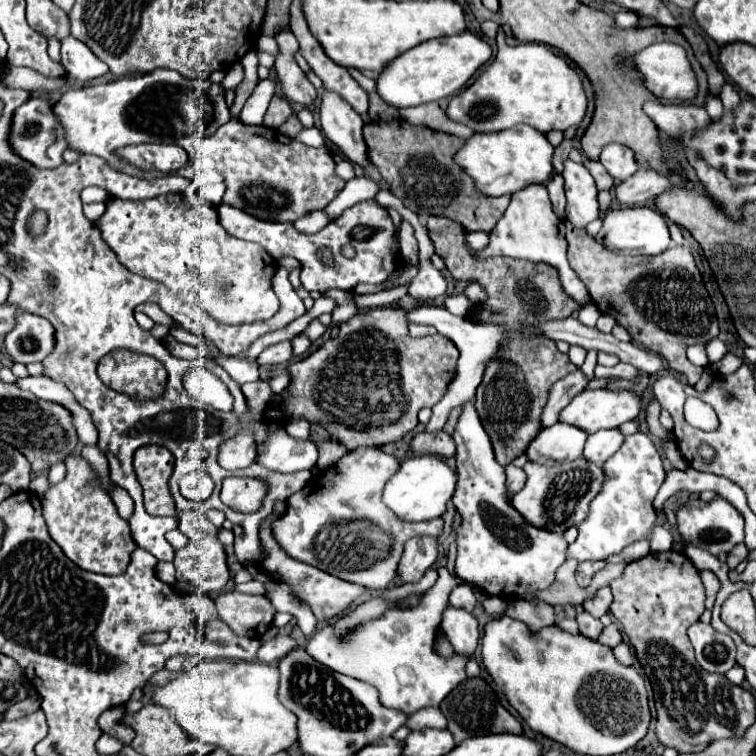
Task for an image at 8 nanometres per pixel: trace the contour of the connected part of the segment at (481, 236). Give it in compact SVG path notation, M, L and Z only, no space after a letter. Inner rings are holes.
M469 232L467 242L475 250L483 250L489 244L489 234L487 232Z

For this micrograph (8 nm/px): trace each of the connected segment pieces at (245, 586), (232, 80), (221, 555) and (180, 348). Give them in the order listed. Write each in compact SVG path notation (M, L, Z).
M257 580L236 584L234 590L230 592L241 592L241 594L249 594L249 596L266 596L263 584Z
M235 62L228 70L225 78L220 82L220 85L225 89L234 89L244 77L244 68L240 62Z
M201 508L187 510L187 512L177 512L177 518L179 518L179 530L185 536L189 536L189 544L175 552L175 560L173 562L159 562L157 576L165 584L175 584L175 568L177 568L177 580L179 582L181 580L189 582L189 584L201 588L205 594L219 594L219 592L223 592L223 588L227 586L231 576L229 576L229 568L227 568L225 548L223 548L223 544L217 538L219 528L213 526L207 520L207 516L205 516L205 512Z
M167 334L167 336L163 338L163 344L165 344L165 348L167 348L173 356L177 356L177 358L187 358L187 360L193 360L193 358L201 356L201 352L199 352L195 346L189 346L189 344L177 342L171 334Z

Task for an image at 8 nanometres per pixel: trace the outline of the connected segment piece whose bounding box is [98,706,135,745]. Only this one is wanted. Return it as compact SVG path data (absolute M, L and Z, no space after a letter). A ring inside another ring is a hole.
M124 706L110 708L101 714L98 724L104 733L108 733L122 743L129 745L135 737L134 730L123 722L126 713Z

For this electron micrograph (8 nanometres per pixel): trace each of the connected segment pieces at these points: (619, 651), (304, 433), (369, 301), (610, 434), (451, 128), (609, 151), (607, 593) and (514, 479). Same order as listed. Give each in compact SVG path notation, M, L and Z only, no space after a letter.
M621 642L619 646L615 646L613 652L615 652L615 658L617 658L621 664L625 664L625 666L631 666L631 664L633 664L631 650L629 650L629 646L627 646L625 642Z
M304 418L289 420L286 425L287 432L295 439L307 439L311 434L311 424Z
M407 286L405 288L395 288L389 292L378 292L374 294L356 295L355 301L360 309L376 308L381 306L392 307L399 302L407 294Z
M613 428L613 430L601 430L589 436L587 440L587 450L585 450L585 458L589 462L595 464L605 464L625 442L625 436Z
M437 102L413 106L413 108L399 108L399 114L401 114L403 118L407 118L407 122L411 122L411 124L423 124L423 126L427 126L427 128L443 130L443 132L449 132L449 134L453 134L453 136L471 138L471 134L475 134L475 130L471 130L469 126L453 122L453 120L445 114L445 110L439 108Z
M607 144L601 152L601 164L619 182L627 180L631 174L635 174L635 170L639 170L635 152L621 144Z
M603 586L603 588L599 588L595 592L593 598L589 598L589 600L583 602L583 608L589 614L593 614L595 618L601 618L603 614L609 612L609 604L611 604L611 588L609 586Z
M511 464L511 466L505 468L505 472L507 472L507 488L509 488L509 494L517 494L525 486L525 480L527 480L523 468L517 468L517 466Z

